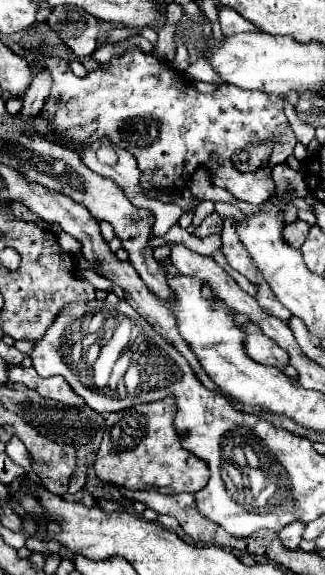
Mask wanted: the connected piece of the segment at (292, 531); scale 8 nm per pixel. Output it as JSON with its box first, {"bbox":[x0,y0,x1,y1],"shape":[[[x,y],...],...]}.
{"bbox":[278,522,304,550],"shape":[[[292,522],[292,524],[284,526],[284,528],[278,532],[278,536],[280,536],[280,540],[282,540],[282,544],[284,544],[286,548],[296,550],[298,544],[300,544],[300,540],[302,540],[302,532],[304,532],[304,524],[302,524],[302,522]]]}

